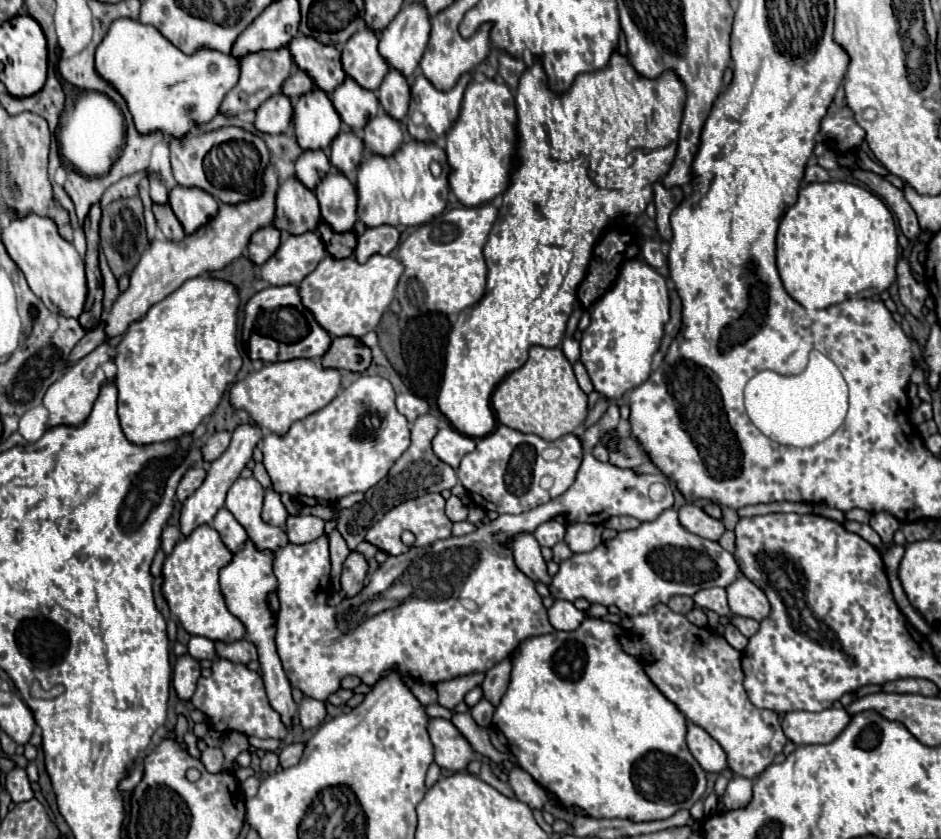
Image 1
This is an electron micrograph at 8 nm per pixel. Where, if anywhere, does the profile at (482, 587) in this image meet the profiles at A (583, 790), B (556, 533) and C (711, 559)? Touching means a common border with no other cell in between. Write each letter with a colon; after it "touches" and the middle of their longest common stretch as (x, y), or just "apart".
A: touches (530, 637)
B: touches (542, 523)
C: touches (657, 516)

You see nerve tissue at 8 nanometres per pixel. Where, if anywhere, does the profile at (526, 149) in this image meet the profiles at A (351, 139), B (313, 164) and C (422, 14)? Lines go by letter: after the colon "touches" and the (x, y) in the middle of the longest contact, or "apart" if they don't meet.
A: apart
B: apart
C: apart

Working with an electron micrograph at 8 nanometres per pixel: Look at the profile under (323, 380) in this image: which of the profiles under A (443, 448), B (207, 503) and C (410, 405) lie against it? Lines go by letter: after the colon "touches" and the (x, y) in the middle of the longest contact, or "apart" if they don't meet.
A: apart
B: touches (258, 424)
C: apart

